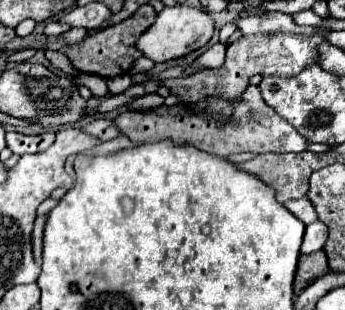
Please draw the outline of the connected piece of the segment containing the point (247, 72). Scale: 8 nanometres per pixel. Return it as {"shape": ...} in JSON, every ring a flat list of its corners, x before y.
{"shape":[[270,32,270,34,254,34,242,36,226,50,226,62,220,68,202,70,188,78,168,78,160,80,160,86,166,86,170,94,178,98,182,104,196,104,208,96,218,96,222,100,238,100,248,88,248,80,254,74,260,76,296,76,306,66,316,64,318,60,318,44,324,42,324,36,300,36,300,34,286,34,286,32]]}

